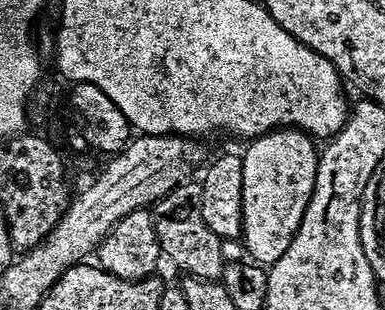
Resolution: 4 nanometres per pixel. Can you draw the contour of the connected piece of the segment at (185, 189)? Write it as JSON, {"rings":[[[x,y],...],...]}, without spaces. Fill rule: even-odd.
{"rings":[[[187,182],[173,188],[169,194],[155,200],[152,205],[154,229],[158,251],[179,268],[187,277],[196,280],[217,281],[222,275],[223,241],[208,228],[200,216],[200,190],[198,182]]]}

